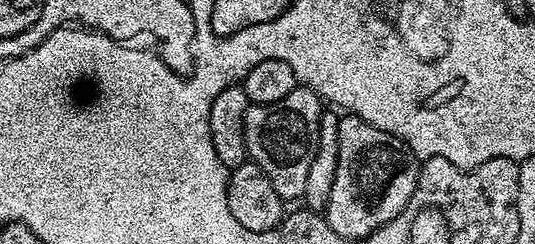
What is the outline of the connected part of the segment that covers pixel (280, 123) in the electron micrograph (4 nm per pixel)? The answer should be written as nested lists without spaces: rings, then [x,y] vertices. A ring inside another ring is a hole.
[[[299,84],[284,96],[284,100],[276,100],[276,104],[252,104],[244,116],[244,140],[249,161],[264,168],[283,203],[290,204],[293,198],[302,198],[308,170],[316,155],[323,111],[324,103],[318,94]]]

